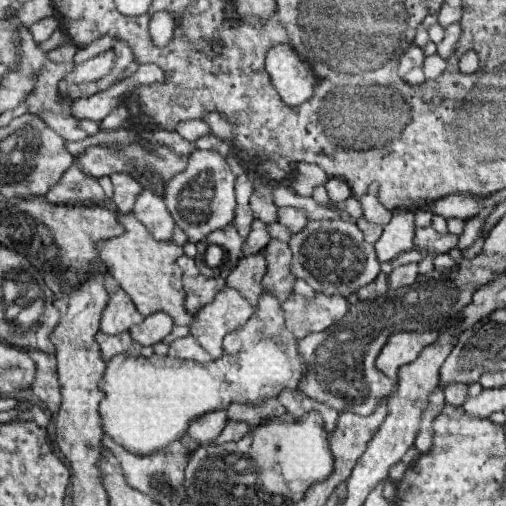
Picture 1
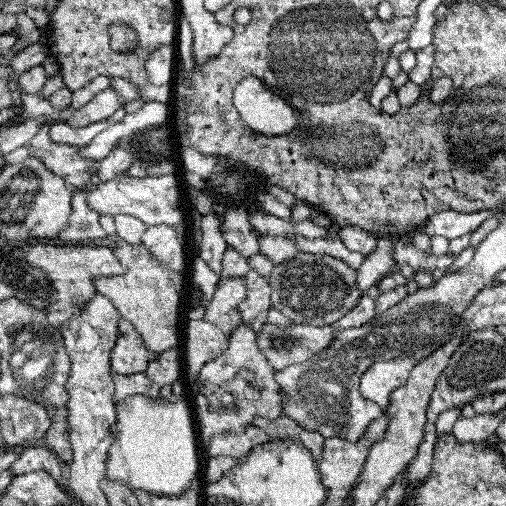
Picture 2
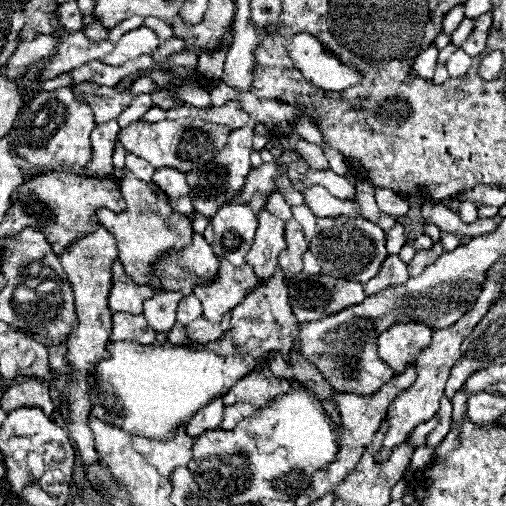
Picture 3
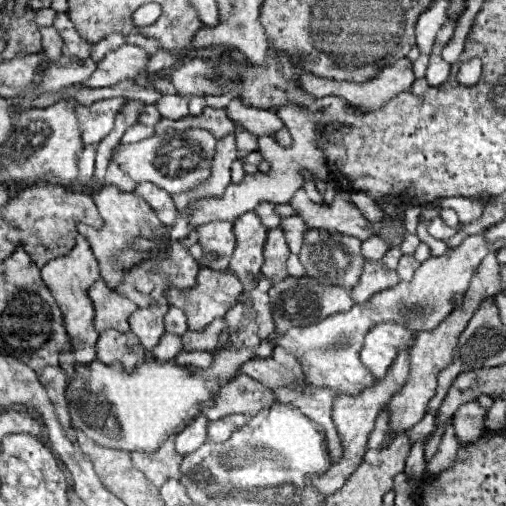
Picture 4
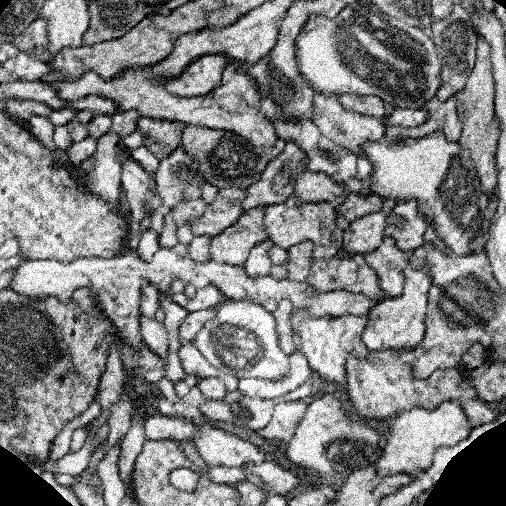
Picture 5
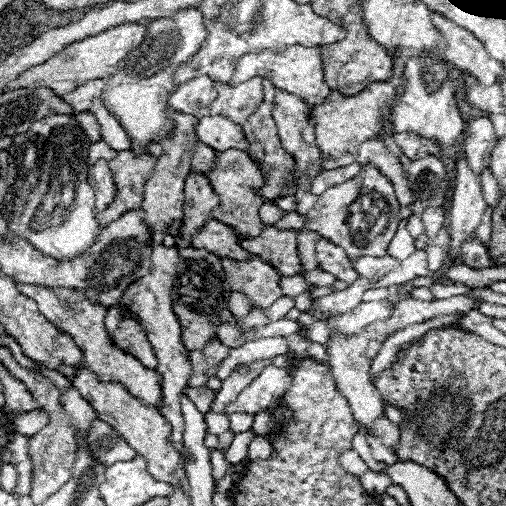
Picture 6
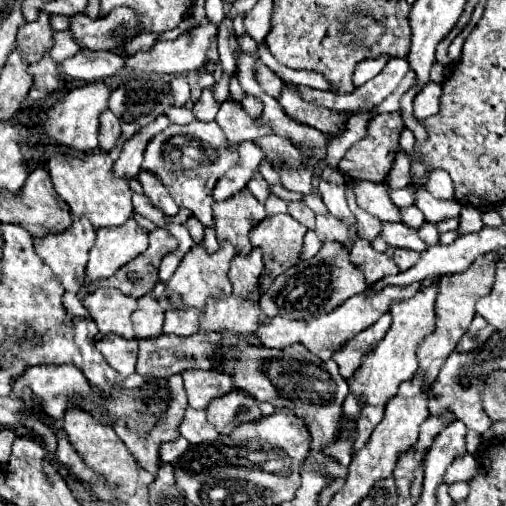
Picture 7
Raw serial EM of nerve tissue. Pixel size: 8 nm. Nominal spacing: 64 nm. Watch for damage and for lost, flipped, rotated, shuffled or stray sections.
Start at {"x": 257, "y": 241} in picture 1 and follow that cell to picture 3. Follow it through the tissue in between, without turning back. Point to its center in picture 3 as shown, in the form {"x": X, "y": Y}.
{"x": 276, "y": 204}

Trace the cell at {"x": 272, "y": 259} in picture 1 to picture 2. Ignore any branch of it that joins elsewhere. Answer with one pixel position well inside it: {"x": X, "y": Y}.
{"x": 255, "y": 308}

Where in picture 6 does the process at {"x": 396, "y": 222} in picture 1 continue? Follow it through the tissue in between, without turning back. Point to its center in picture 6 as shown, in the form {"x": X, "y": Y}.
{"x": 259, "y": 350}

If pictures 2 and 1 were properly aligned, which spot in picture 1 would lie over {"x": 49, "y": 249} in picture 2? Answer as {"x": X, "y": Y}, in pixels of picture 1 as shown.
{"x": 47, "y": 204}

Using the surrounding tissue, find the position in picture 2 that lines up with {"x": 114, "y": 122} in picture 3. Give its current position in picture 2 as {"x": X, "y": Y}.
{"x": 94, "y": 183}

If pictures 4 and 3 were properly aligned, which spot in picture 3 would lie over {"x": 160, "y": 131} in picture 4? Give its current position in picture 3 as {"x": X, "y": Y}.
{"x": 180, "y": 114}

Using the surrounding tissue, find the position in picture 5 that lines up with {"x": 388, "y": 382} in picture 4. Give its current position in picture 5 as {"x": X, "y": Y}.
{"x": 210, "y": 40}

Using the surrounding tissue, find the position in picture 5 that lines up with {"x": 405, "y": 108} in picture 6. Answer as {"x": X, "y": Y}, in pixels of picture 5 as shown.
{"x": 322, "y": 418}

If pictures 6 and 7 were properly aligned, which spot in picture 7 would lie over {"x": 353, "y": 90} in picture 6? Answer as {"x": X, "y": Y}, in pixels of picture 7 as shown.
{"x": 69, "y": 203}

